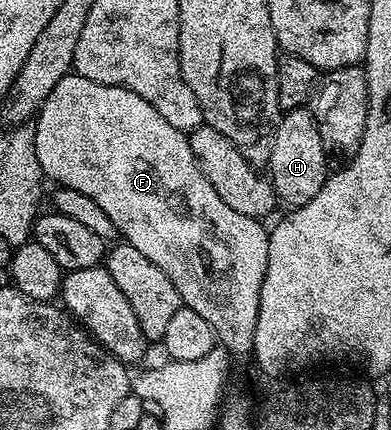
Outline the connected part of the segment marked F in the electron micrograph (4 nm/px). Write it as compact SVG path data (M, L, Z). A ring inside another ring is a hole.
M70 73L51 90L36 116L35 153L46 177L52 182L54 179L54 184L91 197L115 221L118 236L135 245L147 261L159 265L171 277L171 285L179 289L182 304L206 319L217 334L218 344L230 356L248 356L252 352L263 277L267 273L269 231L261 228L258 220L235 213L219 197L215 185L202 173L195 153L191 153L186 132L167 125L167 120L152 105L147 105L139 93L115 85L99 85L99 81L87 81L87 77Z

